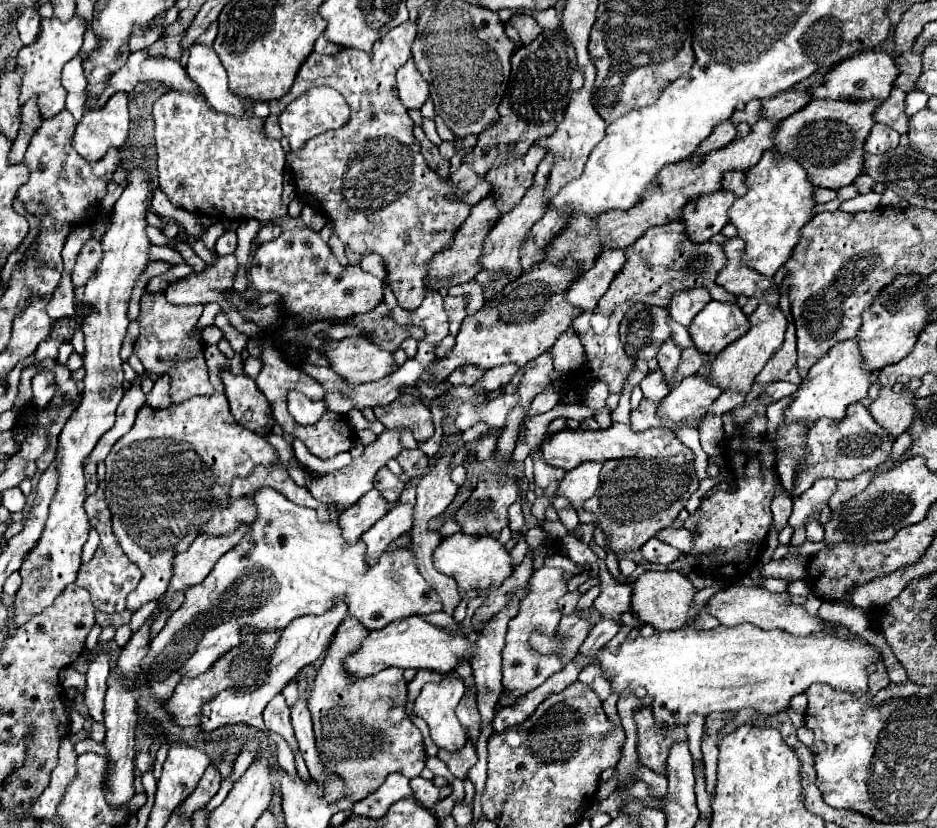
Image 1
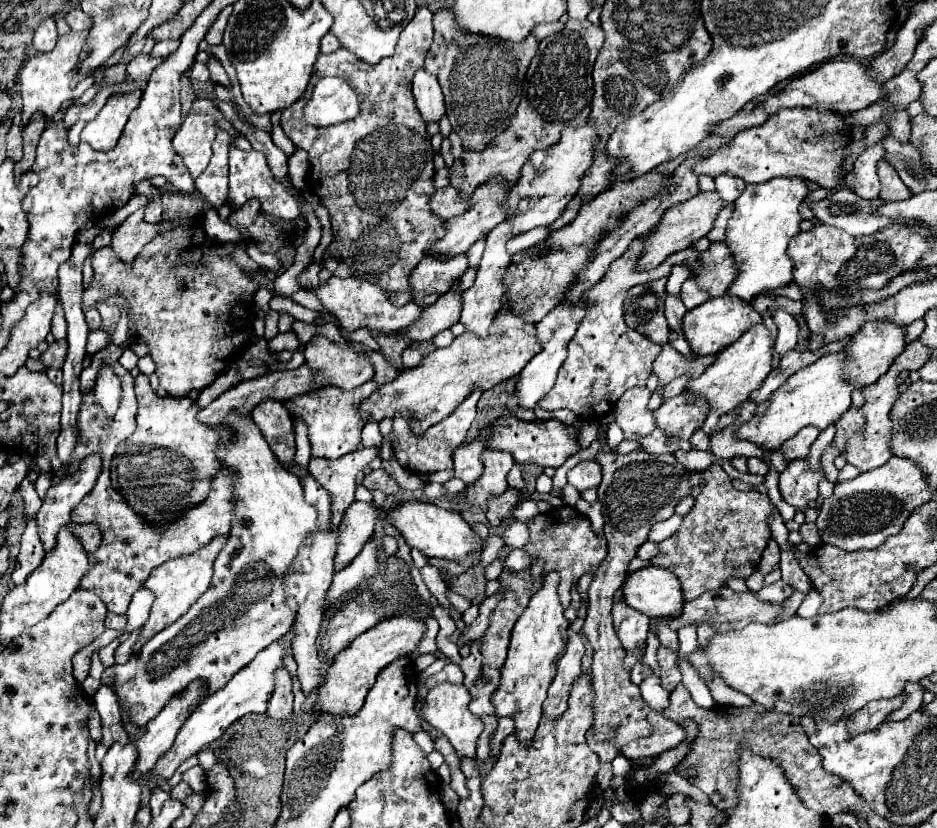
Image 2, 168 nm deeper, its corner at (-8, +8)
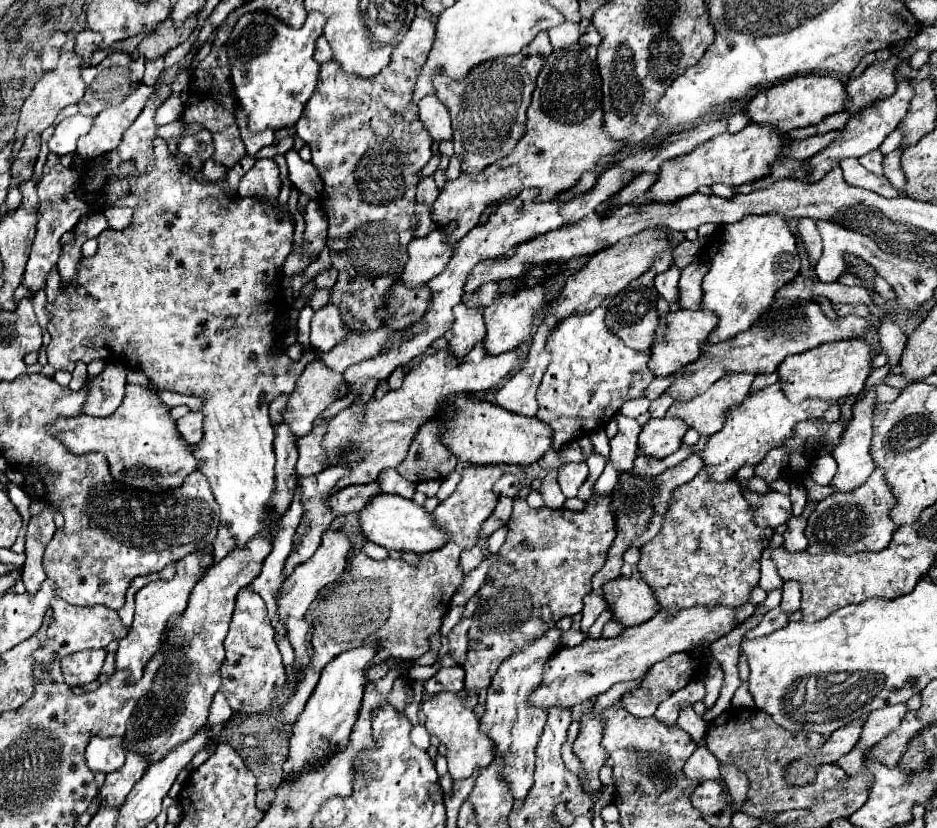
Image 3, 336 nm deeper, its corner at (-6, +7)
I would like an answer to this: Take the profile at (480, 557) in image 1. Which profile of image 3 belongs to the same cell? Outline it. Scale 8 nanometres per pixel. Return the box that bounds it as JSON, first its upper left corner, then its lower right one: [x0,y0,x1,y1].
[360,495,450,553]

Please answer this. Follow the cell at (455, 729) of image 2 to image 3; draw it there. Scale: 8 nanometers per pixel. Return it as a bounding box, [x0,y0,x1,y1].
[422,693,494,779]

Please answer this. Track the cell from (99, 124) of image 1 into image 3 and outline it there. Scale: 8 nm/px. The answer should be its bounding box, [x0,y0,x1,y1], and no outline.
[78,85,152,161]

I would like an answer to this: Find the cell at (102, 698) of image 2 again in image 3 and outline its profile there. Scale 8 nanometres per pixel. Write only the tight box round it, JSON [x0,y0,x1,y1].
[86,735,124,773]

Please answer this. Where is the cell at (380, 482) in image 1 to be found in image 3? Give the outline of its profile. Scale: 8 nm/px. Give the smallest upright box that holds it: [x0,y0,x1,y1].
[334,481,382,515]

